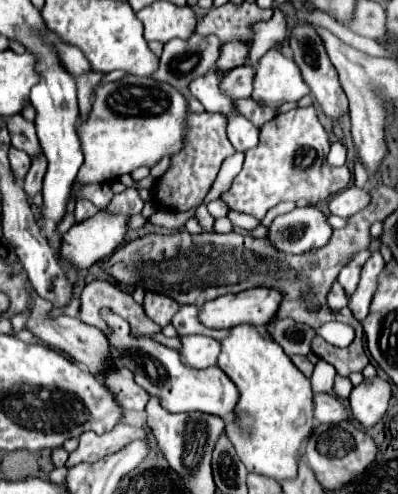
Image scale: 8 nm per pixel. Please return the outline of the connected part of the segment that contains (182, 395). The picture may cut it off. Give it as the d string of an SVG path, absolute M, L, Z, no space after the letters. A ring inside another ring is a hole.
M103 311L103 319L113 329L113 333L107 337L113 349L119 349L119 355L123 359L123 365L129 367L135 373L135 381L149 391L149 395L159 395L161 405L167 411L179 413L179 411L201 411L225 417L231 411L235 411L239 401L239 391L235 383L219 369L219 367L207 367L207 369L189 369L181 363L179 353L175 349L169 349L161 343L155 343L149 337L131 337L129 325L125 319L111 311Z

